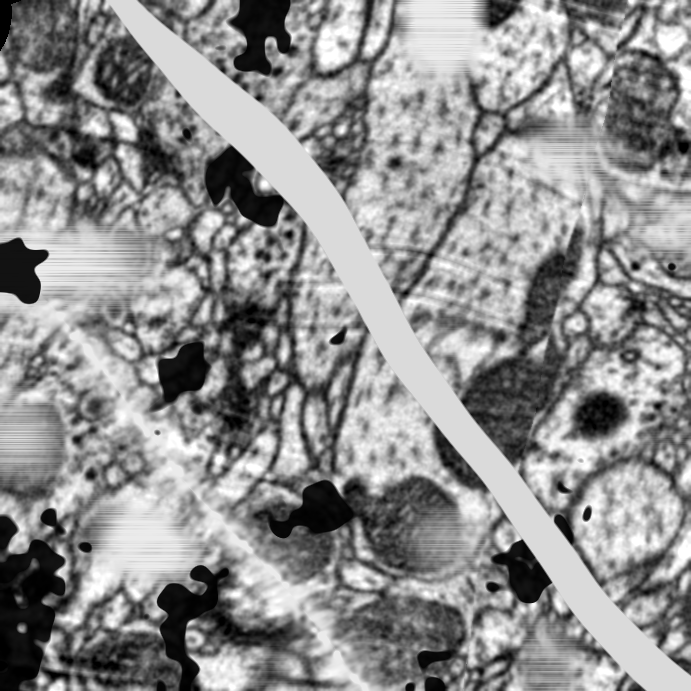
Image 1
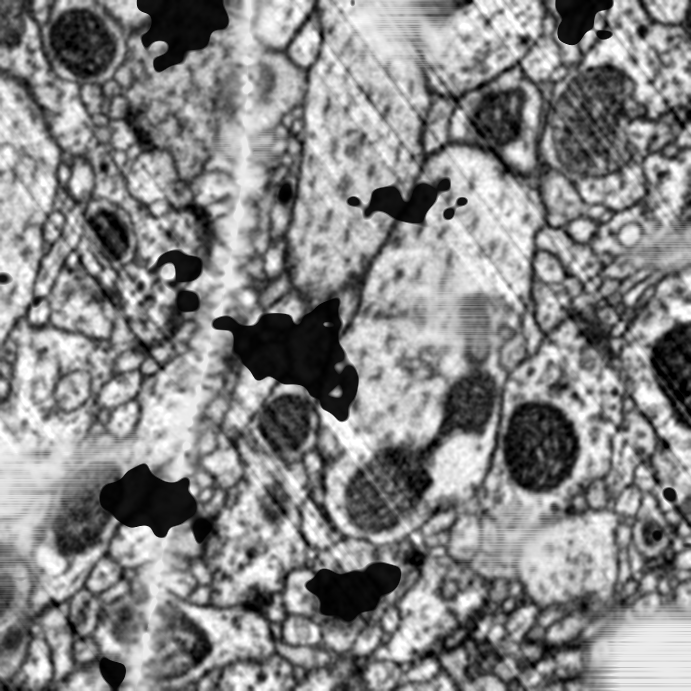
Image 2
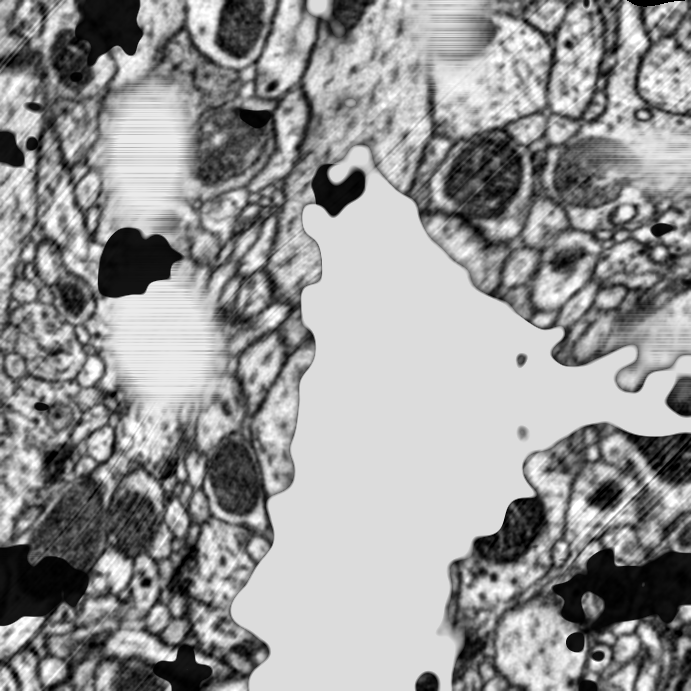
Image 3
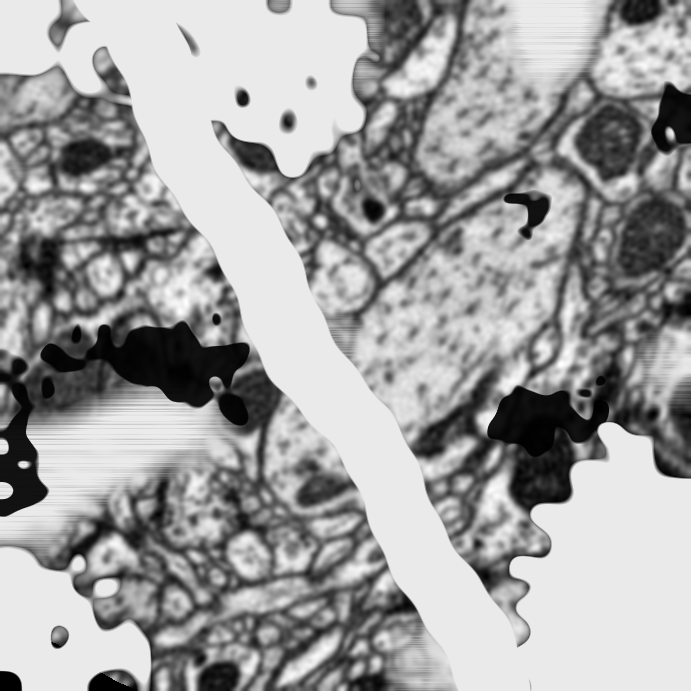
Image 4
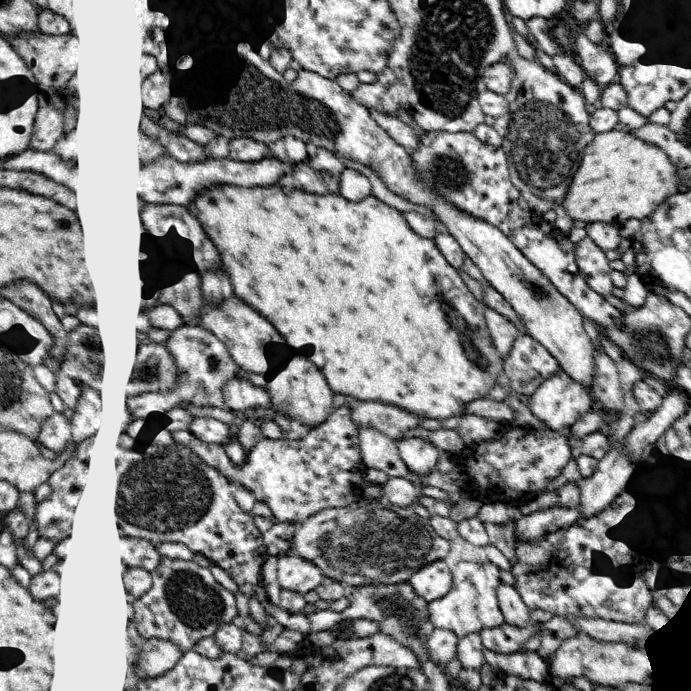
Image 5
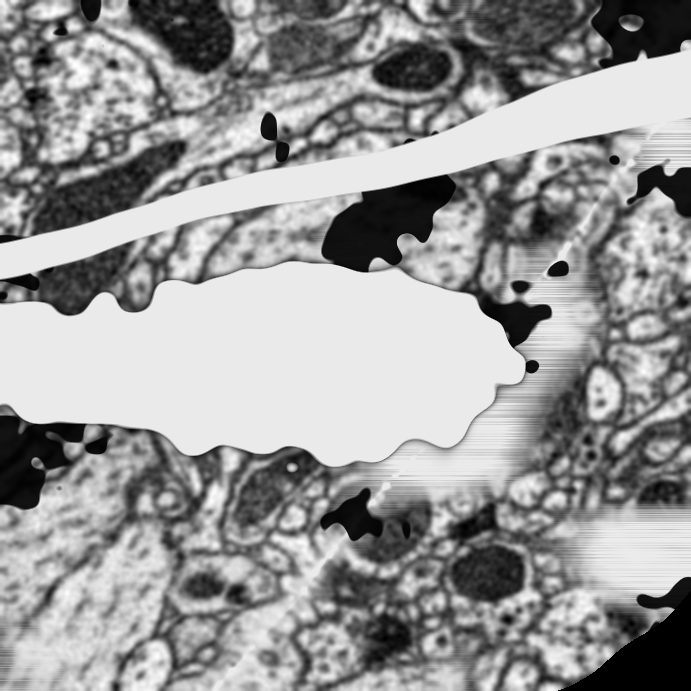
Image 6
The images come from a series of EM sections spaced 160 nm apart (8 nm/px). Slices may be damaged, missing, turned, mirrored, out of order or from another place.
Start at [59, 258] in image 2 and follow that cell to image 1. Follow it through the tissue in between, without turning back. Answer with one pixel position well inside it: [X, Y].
[123, 198]

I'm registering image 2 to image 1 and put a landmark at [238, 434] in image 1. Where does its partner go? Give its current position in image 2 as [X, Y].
[219, 379]

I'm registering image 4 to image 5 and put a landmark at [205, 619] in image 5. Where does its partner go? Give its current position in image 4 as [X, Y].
[58, 169]

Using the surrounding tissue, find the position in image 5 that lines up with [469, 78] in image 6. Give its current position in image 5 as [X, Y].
[571, 348]

